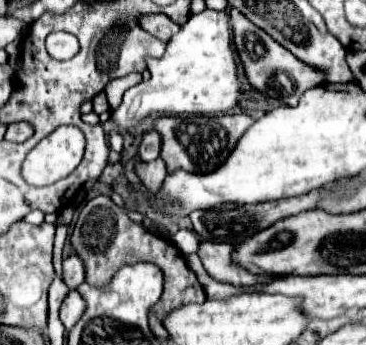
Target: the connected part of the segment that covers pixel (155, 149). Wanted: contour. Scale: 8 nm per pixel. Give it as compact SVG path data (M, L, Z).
M148 131L144 137L142 137L142 143L140 143L140 159L142 161L154 161L156 157L160 157L160 147L162 147L162 137L158 131Z

